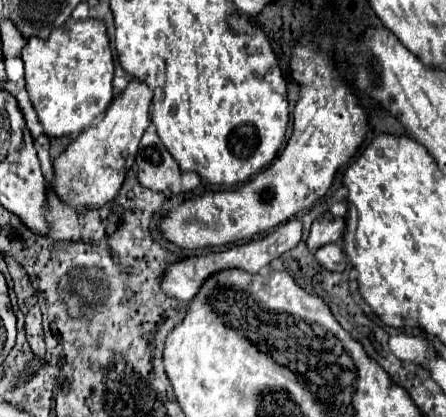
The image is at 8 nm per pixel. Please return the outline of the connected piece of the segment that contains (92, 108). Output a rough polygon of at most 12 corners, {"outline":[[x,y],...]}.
{"outline":[[69,18],[21,52],[47,136],[113,100],[101,20]]}

